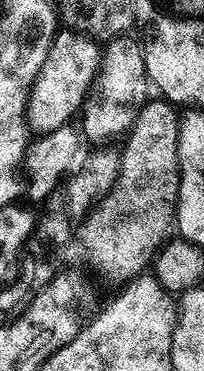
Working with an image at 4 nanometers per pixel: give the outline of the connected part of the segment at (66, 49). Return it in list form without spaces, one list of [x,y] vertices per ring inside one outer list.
[[[61,29],[53,36],[53,43],[43,61],[43,69],[39,69],[33,88],[29,91],[25,110],[25,121],[34,136],[70,126],[72,119],[69,118],[76,116],[85,106],[85,95],[89,92],[93,78],[97,76],[97,66],[101,64],[101,52],[98,40],[81,31]]]

